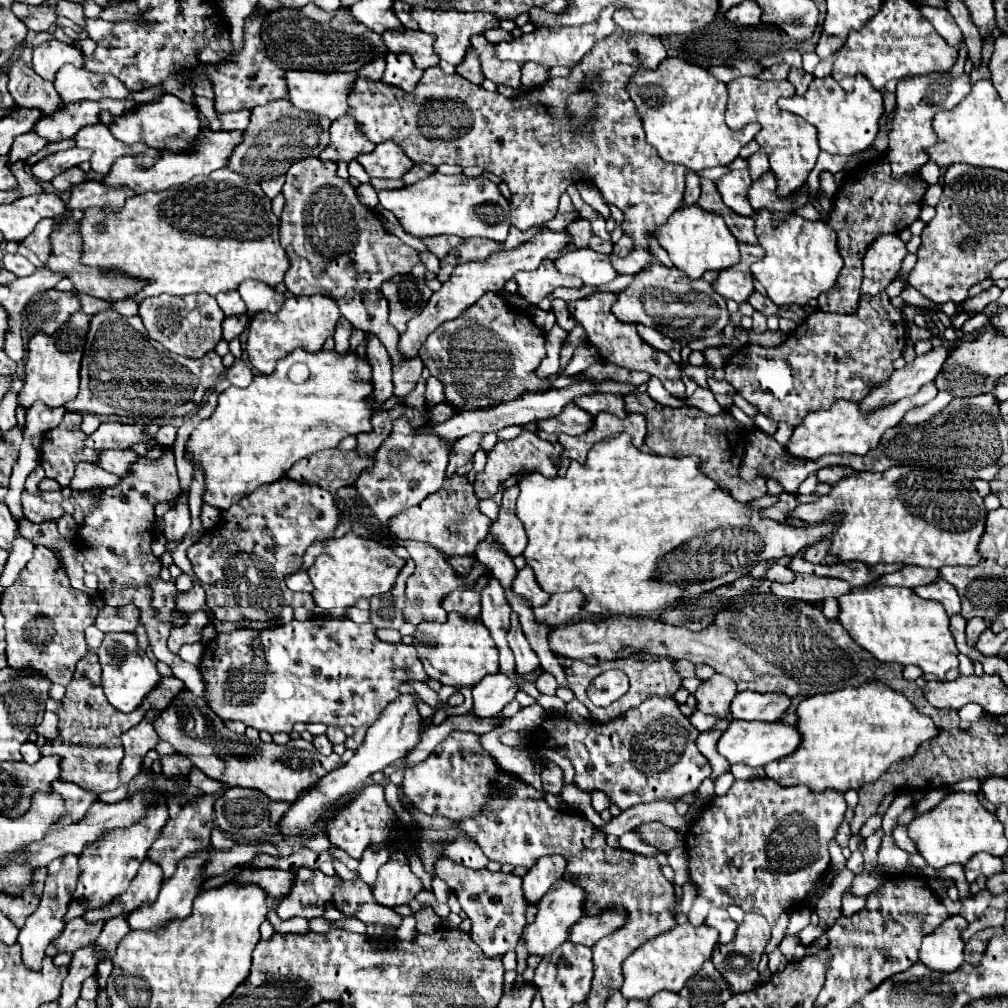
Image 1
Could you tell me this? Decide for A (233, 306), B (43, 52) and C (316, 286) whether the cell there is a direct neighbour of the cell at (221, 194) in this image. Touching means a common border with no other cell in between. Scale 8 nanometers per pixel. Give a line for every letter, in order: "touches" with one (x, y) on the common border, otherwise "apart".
A: touches (226, 291)
B: apart
C: touches (283, 249)

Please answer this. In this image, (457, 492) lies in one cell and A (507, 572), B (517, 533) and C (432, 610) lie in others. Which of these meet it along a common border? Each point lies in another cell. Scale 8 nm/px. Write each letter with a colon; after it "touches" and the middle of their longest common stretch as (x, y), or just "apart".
A: touches (477, 545)
B: touches (488, 530)
C: touches (423, 542)

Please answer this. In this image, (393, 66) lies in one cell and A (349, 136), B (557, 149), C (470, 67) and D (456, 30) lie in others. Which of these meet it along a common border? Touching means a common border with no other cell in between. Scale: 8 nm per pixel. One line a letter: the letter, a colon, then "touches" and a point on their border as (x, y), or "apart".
A: apart
B: touches (402, 87)
C: apart
D: apart

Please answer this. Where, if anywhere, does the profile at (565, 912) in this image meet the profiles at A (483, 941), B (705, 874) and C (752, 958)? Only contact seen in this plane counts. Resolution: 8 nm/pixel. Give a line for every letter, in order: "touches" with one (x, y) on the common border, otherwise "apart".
A: touches (521, 931)
B: apart
C: apart

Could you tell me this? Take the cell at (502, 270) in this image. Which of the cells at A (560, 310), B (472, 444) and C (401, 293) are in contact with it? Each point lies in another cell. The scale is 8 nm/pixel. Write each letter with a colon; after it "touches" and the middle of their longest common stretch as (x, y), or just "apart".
A: apart
B: apart
C: touches (417, 314)

